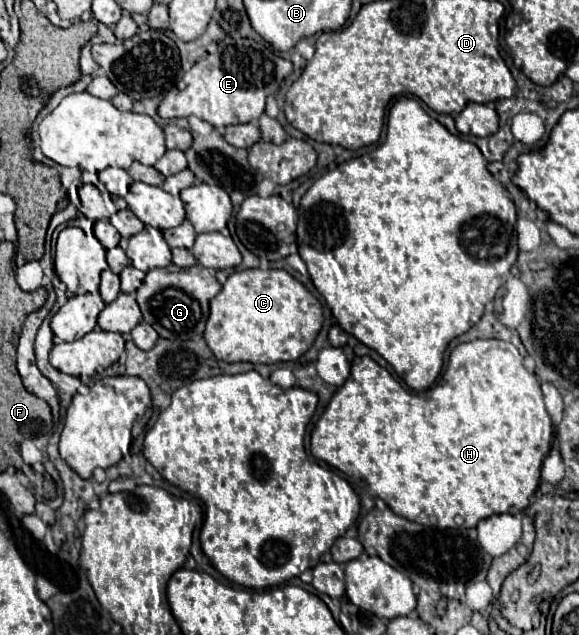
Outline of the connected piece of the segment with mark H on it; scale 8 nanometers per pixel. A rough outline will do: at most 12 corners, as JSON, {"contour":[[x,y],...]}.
{"contour":[[505,340],[405,390],[369,356],[311,454],[395,514],[519,514],[553,424]]}

